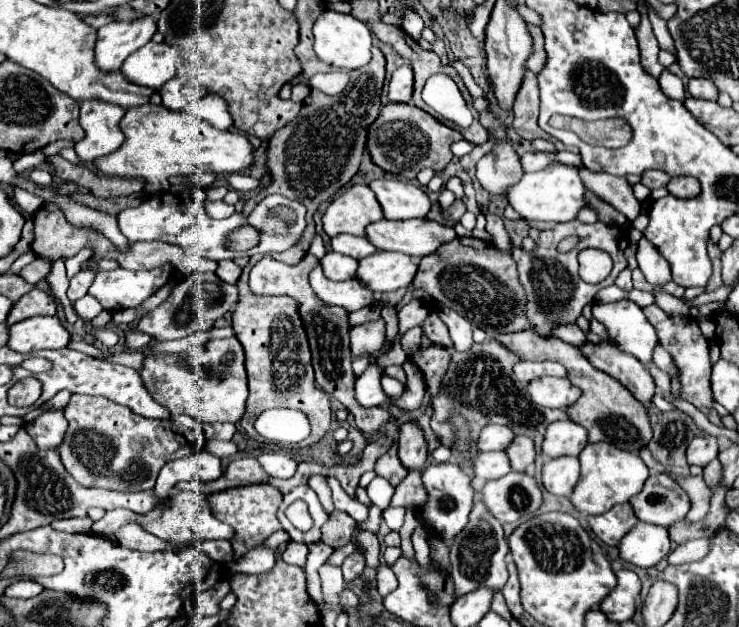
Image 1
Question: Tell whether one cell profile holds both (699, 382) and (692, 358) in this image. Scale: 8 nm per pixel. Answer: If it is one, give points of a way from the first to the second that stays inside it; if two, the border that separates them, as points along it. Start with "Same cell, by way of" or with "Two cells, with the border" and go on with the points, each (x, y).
Same cell, by way of (693, 375)

